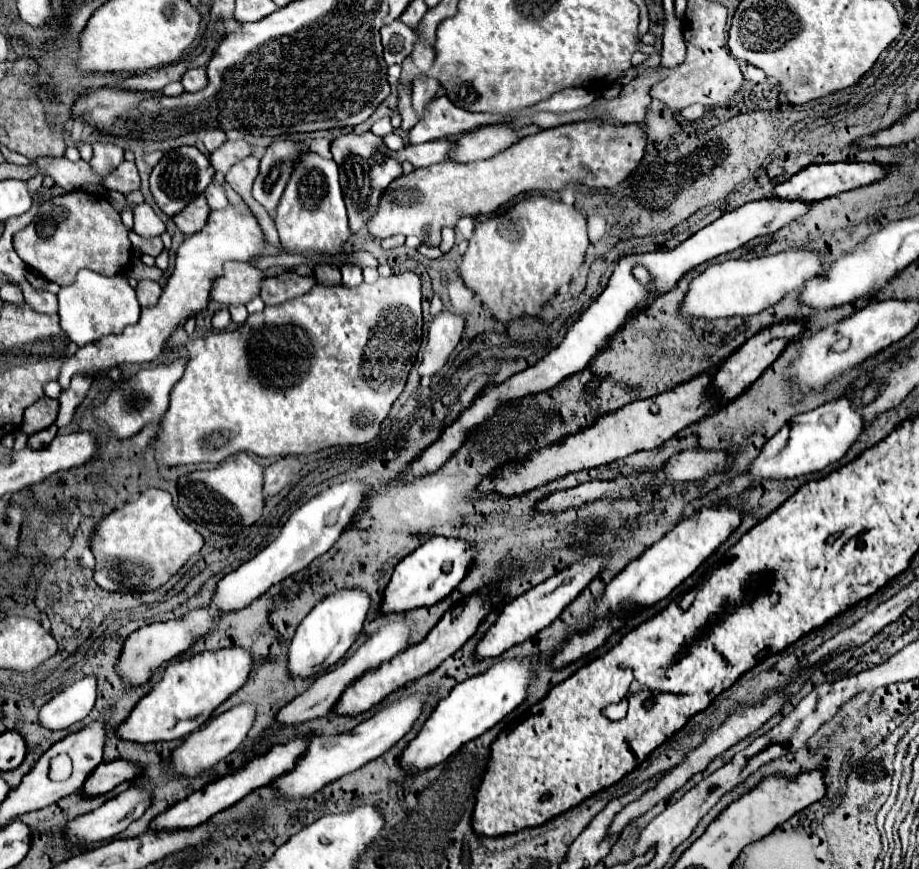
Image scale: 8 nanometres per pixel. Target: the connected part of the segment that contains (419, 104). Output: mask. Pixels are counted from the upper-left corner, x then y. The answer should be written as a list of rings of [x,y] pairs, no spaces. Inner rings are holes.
[[[416,79],[412,83],[412,109],[416,111],[418,119],[422,119],[422,113],[426,109],[426,105],[434,99],[438,87],[440,85],[434,79]]]

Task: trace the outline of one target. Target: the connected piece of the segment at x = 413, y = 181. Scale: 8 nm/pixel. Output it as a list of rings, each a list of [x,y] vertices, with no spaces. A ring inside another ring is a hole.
[[[590,121],[590,123],[568,123],[554,129],[544,129],[536,135],[528,135],[520,139],[514,147],[508,147],[506,151],[486,161],[472,161],[472,163],[442,161],[438,165],[416,169],[408,175],[394,179],[388,185],[388,189],[382,193],[378,209],[374,217],[366,223],[366,227],[374,239],[384,239],[402,233],[402,235],[416,235],[426,245],[438,247],[442,239],[440,235],[442,227],[456,227],[462,215],[474,217],[478,213],[480,215],[492,213],[520,193],[536,191],[536,189],[562,191],[568,183],[584,183],[594,189],[612,189],[618,183],[622,183],[630,175],[630,171],[640,163],[644,155],[644,147],[646,147],[646,135],[640,129],[640,125],[612,125],[602,121]],[[426,225],[432,227],[430,233],[424,233]]]

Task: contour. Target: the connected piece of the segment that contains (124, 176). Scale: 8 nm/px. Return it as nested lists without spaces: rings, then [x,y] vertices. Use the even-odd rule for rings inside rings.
[[[124,161],[122,165],[118,165],[106,179],[102,179],[102,183],[112,189],[112,191],[120,191],[120,193],[130,193],[134,189],[140,187],[140,177],[138,177],[138,169],[134,165],[134,161]]]

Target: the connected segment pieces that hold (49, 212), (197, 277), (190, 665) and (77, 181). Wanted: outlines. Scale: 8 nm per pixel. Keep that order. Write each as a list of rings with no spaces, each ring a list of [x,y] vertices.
[[[72,191],[58,201],[60,205],[54,201],[40,205],[32,223],[14,235],[18,257],[46,281],[54,281],[62,287],[74,283],[80,269],[90,269],[106,277],[124,273],[132,259],[132,243],[128,239],[130,229],[122,223],[120,213],[112,203],[84,191]]]
[[[228,205],[222,211],[212,211],[204,229],[194,233],[192,237],[186,237],[186,241],[178,247],[174,273],[168,279],[158,305],[144,307],[140,321],[134,327],[126,327],[126,331],[122,331],[122,335],[102,339],[102,343],[86,345],[86,347],[78,349],[72,357],[68,357],[66,363],[62,365],[62,371],[58,377],[58,383],[62,385],[62,389],[66,385],[70,385],[70,379],[76,373],[100,375],[122,363],[154,361],[162,353],[162,347],[168,341],[170,333],[180,323],[184,323],[190,315],[196,315],[206,309],[206,303],[210,299],[212,281],[214,281],[214,277],[218,277],[222,273],[222,265],[226,261],[248,261],[252,257],[258,257],[262,253],[262,245],[264,245],[262,229],[248,207],[246,207],[246,211],[242,211],[242,207]]]
[[[242,647],[204,651],[188,659],[170,663],[160,681],[150,689],[150,693],[136,703],[128,721],[118,727],[118,733],[122,735],[122,739],[136,743],[184,739],[192,731],[200,729],[230,695],[244,687],[252,669],[252,653]]]
[[[60,157],[60,159],[54,159],[50,165],[46,165],[44,169],[38,167],[38,173],[42,175],[50,175],[56,185],[72,191],[74,187],[78,189],[82,183],[92,183],[96,177],[92,175],[90,171],[90,165],[86,161],[68,161],[66,157]]]

